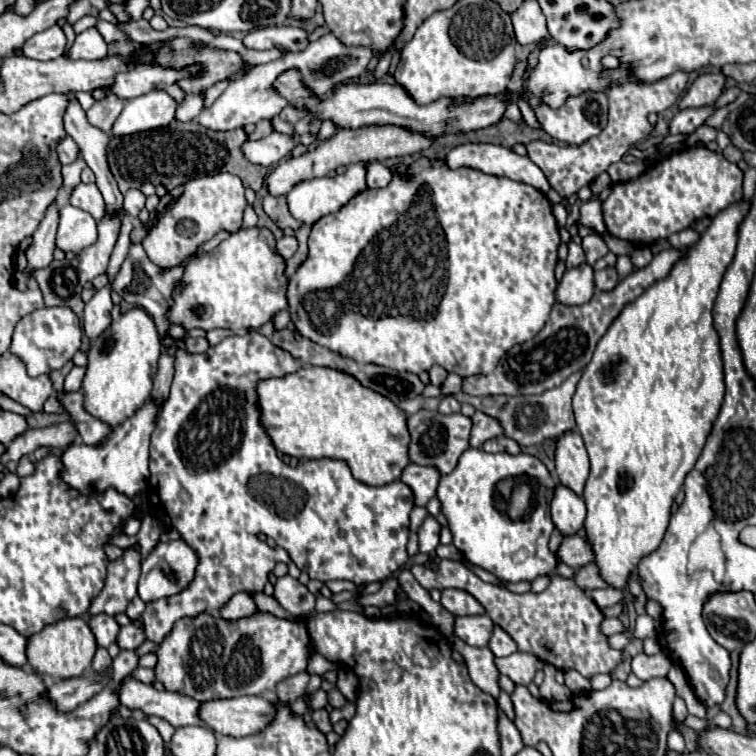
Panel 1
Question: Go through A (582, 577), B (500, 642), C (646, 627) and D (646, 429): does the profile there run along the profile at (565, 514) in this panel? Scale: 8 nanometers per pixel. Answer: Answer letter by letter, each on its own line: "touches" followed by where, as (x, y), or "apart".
A: apart
B: apart
C: apart
D: touches (586, 511)

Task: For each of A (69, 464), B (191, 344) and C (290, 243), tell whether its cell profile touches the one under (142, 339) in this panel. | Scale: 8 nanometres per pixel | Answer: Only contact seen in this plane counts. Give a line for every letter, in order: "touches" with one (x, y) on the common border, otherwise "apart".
A: touches (131, 414)
B: apart
C: apart

